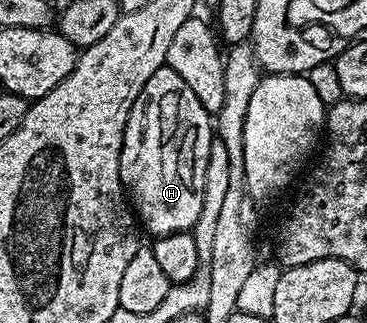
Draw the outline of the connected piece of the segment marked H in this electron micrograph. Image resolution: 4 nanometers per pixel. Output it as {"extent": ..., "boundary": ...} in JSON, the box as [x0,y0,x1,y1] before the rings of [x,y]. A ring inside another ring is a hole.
{"extent":[120,67,212,237],"boundary":[[[162,67],[144,82],[144,90],[136,98],[128,114],[122,139],[120,178],[122,187],[132,201],[137,219],[151,232],[151,237],[167,236],[176,232],[189,232],[200,217],[204,201],[205,170],[208,169],[209,146],[212,139],[212,116],[206,112],[191,87],[176,71]]]}

